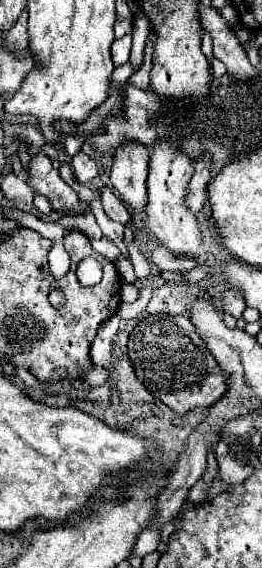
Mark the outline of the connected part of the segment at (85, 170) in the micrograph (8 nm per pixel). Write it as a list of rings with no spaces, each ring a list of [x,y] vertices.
[[[79,151],[73,161],[71,161],[71,167],[73,167],[73,173],[79,181],[91,181],[93,177],[97,177],[99,169],[97,169],[97,163],[93,157],[89,157],[87,153]]]

